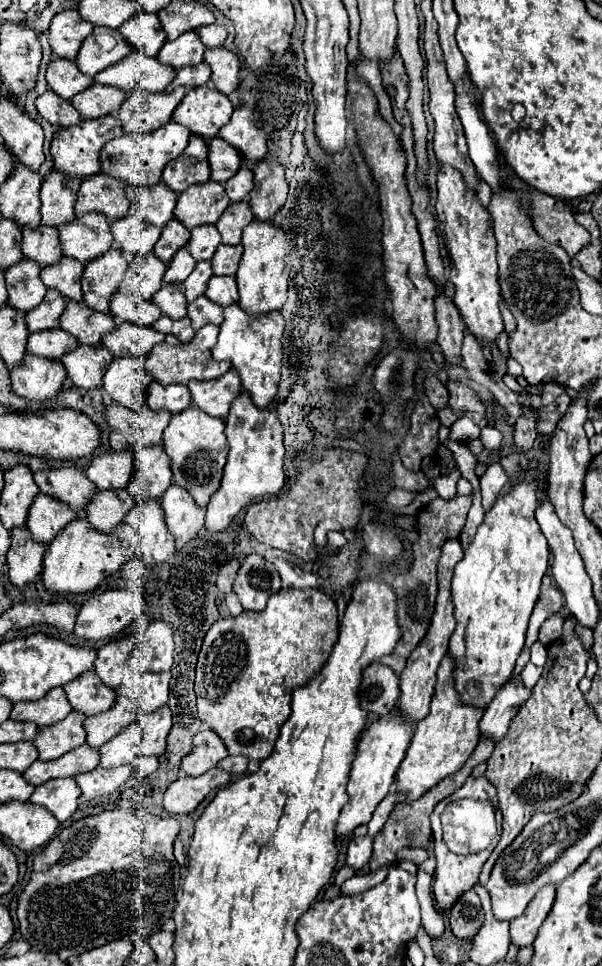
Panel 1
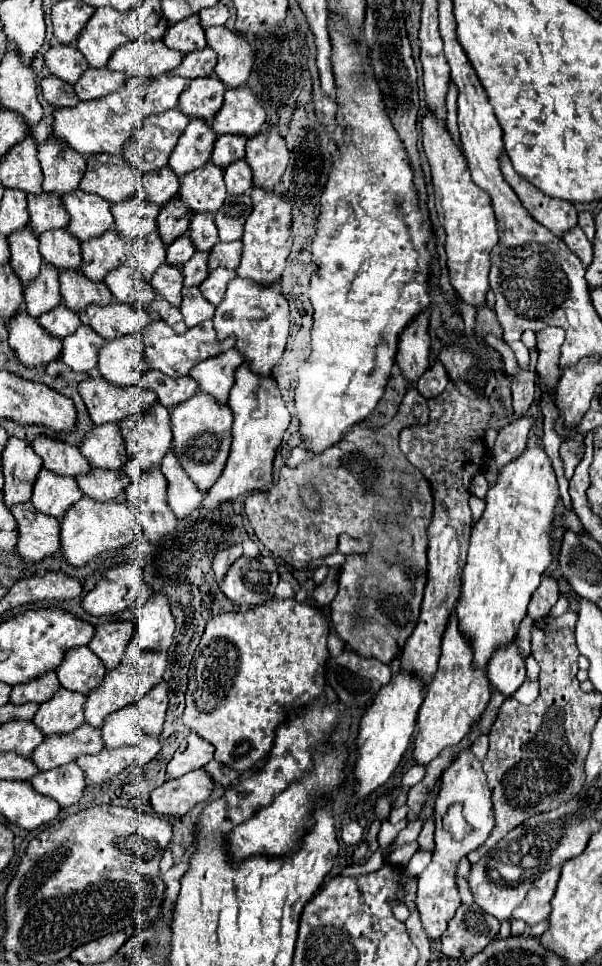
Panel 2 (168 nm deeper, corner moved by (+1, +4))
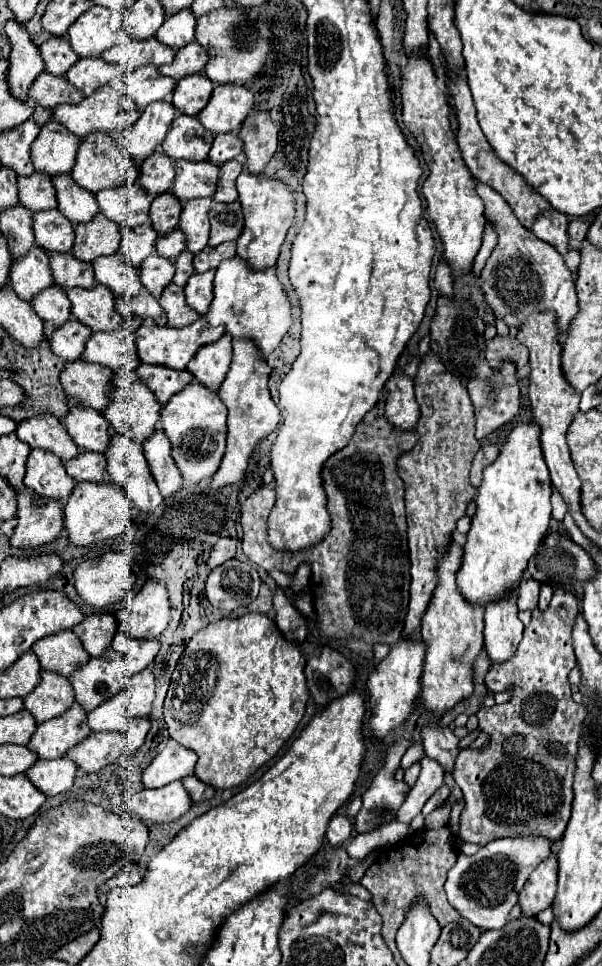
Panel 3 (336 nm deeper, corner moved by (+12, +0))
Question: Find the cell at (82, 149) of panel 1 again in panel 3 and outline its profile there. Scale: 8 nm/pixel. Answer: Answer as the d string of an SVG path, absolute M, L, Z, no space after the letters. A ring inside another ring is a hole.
M111 86L97 88L95 94L83 98L79 104L63 104L63 106L53 110L53 118L59 120L61 124L65 124L79 138L85 138L87 134L91 134L95 130L103 130L103 132L107 132L111 136L117 136L127 126L131 126L139 118L139 114L141 114L139 106L131 98L125 98L121 92L117 92Z

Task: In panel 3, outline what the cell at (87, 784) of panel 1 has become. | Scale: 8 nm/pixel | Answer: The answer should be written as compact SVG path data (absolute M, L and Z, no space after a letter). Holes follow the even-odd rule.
M91 732L81 744L67 750L67 756L85 772L97 772L113 764L125 752L121 732Z

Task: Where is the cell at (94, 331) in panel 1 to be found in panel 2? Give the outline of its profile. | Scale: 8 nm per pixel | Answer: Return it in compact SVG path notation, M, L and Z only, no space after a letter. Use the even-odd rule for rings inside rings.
M60 272L60 294L62 304L72 310L84 310L90 304L108 306L112 302L110 290L104 284L90 284L90 280L82 280L78 272Z

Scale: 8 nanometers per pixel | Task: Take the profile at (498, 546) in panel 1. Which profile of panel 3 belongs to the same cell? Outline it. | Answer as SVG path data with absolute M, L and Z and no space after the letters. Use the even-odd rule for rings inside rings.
M535 420L517 424L505 438L497 460L483 470L483 482L477 488L477 512L465 542L457 586L471 602L485 606L517 588L529 558L547 534L551 520L551 480L541 450L541 428Z

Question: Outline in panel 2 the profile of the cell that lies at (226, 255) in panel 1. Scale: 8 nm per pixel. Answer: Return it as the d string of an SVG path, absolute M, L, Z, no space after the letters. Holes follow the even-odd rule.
M234 240L234 242L218 242L212 252L210 252L210 260L208 266L214 268L230 268L236 270L240 264L240 256L242 256L242 242Z

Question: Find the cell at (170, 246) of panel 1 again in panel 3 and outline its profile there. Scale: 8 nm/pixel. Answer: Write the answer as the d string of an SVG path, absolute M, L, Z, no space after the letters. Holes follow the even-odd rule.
M173 192L159 194L151 204L151 224L159 234L169 234L177 228L181 214L181 202L173 196Z

